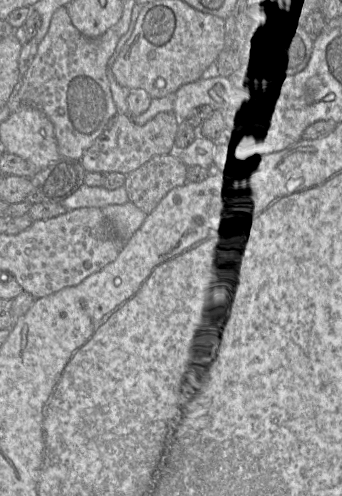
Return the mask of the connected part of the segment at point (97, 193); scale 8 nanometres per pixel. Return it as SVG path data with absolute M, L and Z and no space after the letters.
M83 184L62 203L68 211L77 208L98 207L107 205L119 205L129 202L126 188L124 186L108 190L103 186L90 187Z

